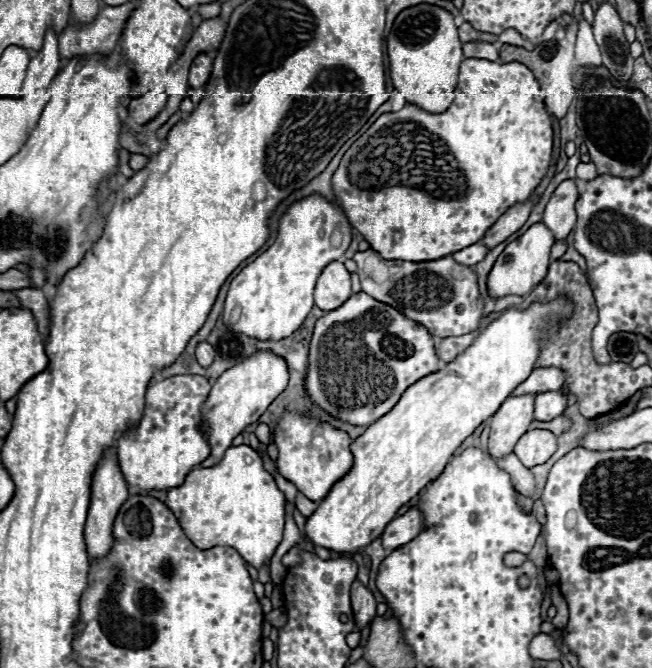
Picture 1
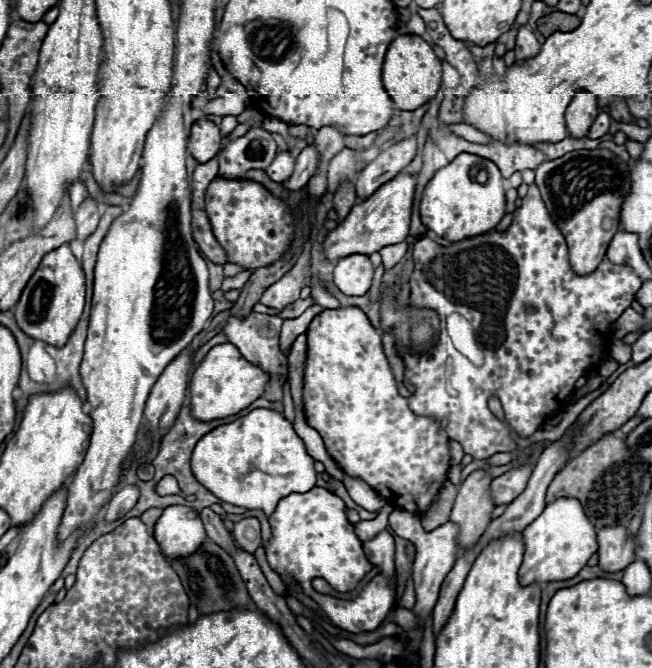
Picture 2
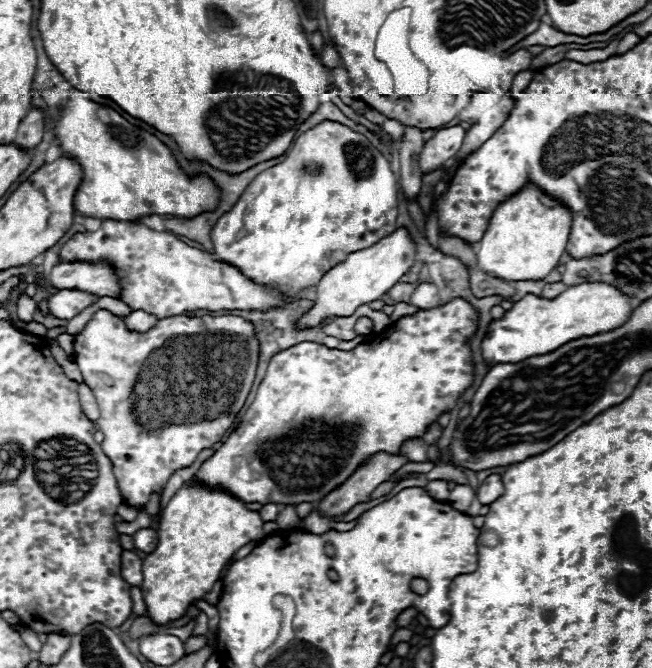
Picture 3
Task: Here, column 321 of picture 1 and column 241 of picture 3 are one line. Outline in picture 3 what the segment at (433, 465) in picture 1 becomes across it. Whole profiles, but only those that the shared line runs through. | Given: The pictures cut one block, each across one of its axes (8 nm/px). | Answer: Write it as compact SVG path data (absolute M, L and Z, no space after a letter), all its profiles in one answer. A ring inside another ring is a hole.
M190 480L172 496L172 500L162 510L162 518L158 524L158 546L142 560L142 596L146 604L146 616L158 624L164 626L168 622L174 622L186 614L186 610L196 602L204 600L204 596L212 590L216 580L220 578L224 566L228 560L248 542L264 538L264 522L258 516L258 512L246 510L246 506L222 492L222 490L206 490L200 486L194 486Z

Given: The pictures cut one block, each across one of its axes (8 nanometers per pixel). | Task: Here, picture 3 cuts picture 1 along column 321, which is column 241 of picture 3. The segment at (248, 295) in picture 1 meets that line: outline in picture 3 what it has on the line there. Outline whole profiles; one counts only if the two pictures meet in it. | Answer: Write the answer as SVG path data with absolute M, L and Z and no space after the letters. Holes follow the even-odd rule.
M322 122L304 132L288 150L286 160L258 174L244 190L240 200L222 214L210 234L214 256L222 262L238 266L246 278L260 286L278 286L284 298L298 296L306 286L316 286L318 280L338 262L344 262L350 252L368 248L396 230L398 182L390 170L390 162L368 142L366 136L352 132L338 122ZM352 144L352 156L346 156L346 146ZM302 164L312 164L312 174L302 174Z

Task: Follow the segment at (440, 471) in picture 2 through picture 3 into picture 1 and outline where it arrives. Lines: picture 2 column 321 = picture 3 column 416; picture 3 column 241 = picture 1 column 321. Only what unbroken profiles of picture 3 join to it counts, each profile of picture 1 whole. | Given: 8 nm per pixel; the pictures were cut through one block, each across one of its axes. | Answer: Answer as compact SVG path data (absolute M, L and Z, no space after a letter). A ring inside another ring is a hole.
M286 412L274 430L274 444L278 446L278 472L314 502L324 500L330 488L352 468L354 462L350 452L352 440L348 434L332 428L326 422L318 422L312 416Z

